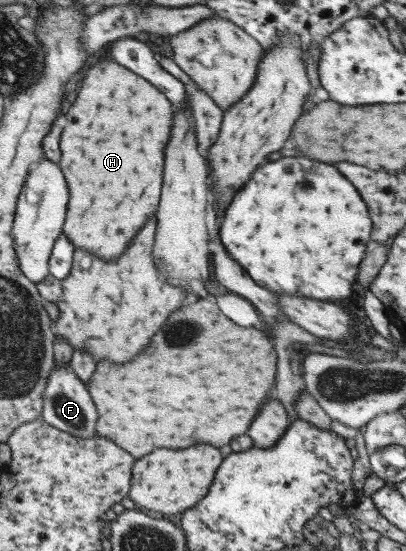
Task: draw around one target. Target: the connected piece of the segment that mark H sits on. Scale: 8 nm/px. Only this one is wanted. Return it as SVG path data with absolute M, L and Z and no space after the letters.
M115 60L101 61L89 68L82 88L75 93L69 111L63 115L65 129L61 133L63 153L59 167L71 191L67 207L69 213L62 233L73 241L75 247L87 249L105 261L117 259L143 227L145 219L157 211L163 179L163 151L173 125L171 107L173 105L165 99L165 94L155 89L150 81Z

